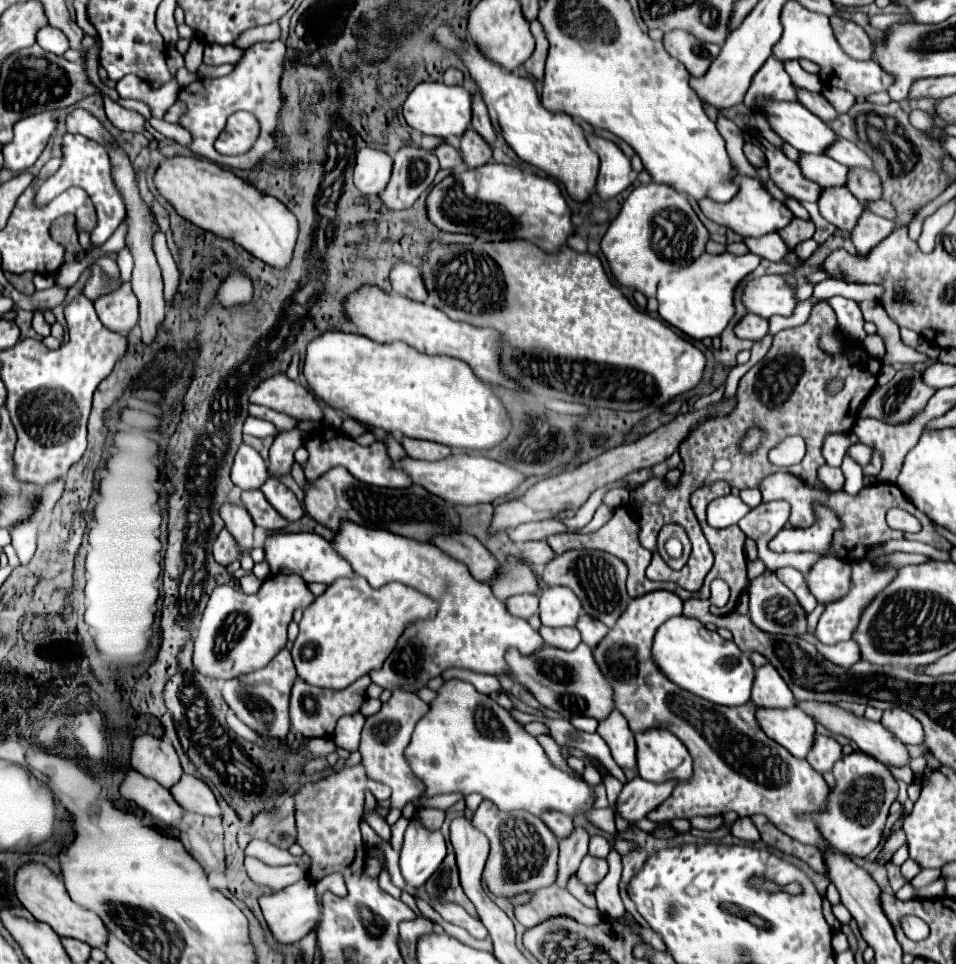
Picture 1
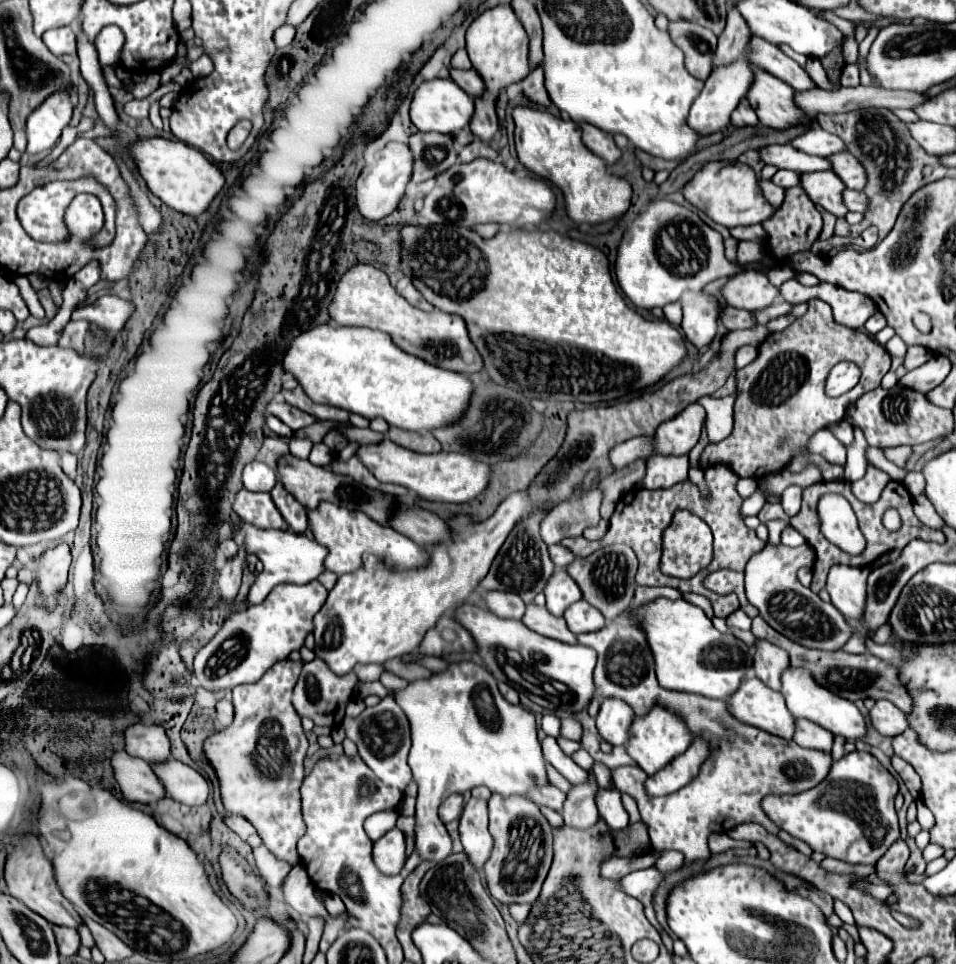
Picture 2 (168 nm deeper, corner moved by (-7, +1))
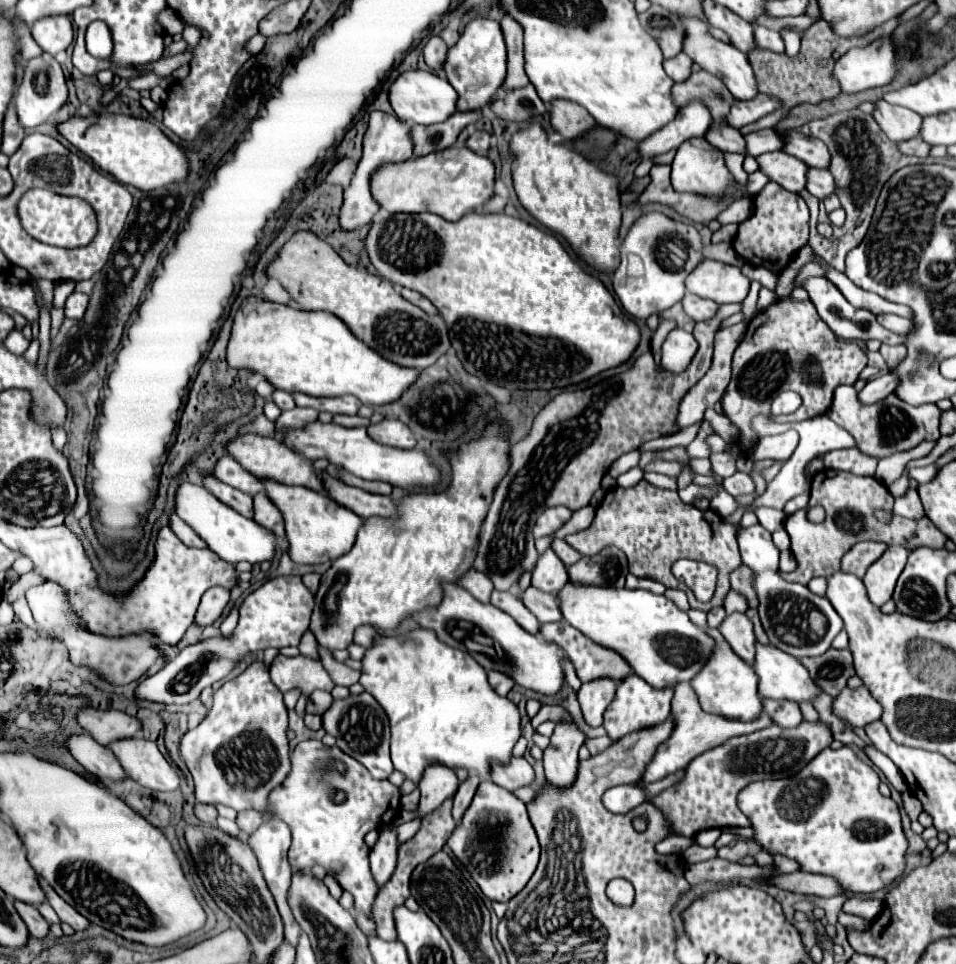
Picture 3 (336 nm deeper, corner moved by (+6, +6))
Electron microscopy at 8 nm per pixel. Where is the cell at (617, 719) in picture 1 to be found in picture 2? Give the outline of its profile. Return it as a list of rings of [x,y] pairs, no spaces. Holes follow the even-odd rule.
[[[604,699],[596,715],[596,727],[602,739],[610,745],[626,745],[628,727],[632,723],[634,711],[622,699]]]

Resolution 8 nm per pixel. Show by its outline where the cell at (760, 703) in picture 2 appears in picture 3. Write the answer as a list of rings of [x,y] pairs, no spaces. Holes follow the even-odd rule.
[[[707,628],[709,634],[713,634],[713,638],[717,638],[717,654],[713,654],[713,658],[709,658],[709,662],[705,664],[705,670],[701,670],[701,674],[697,674],[697,678],[693,678],[691,686],[699,696],[699,704],[707,714],[717,714],[729,720],[739,720],[739,722],[753,722],[763,714],[763,700],[759,698],[757,692],[757,684],[759,678],[755,674],[755,670],[743,662],[741,658],[737,658],[737,654],[733,654],[733,650],[729,648],[729,644],[721,638],[721,632],[715,628]]]

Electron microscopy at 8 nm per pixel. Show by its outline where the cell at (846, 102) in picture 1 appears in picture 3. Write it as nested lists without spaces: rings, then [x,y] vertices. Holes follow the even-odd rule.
[[[781,34],[783,36],[783,40],[785,40],[785,52],[787,52],[787,56],[791,56],[791,58],[795,58],[797,56],[797,52],[799,52],[799,46],[801,46],[801,38],[797,38],[795,34]]]

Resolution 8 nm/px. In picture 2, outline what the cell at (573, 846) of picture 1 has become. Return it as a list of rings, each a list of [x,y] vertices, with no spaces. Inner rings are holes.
[[[588,771],[588,775],[590,779],[586,779],[586,783],[570,787],[566,803],[562,807],[564,823],[578,829],[586,829],[598,821],[598,809],[594,803],[594,791],[598,791],[598,783],[594,771]]]

